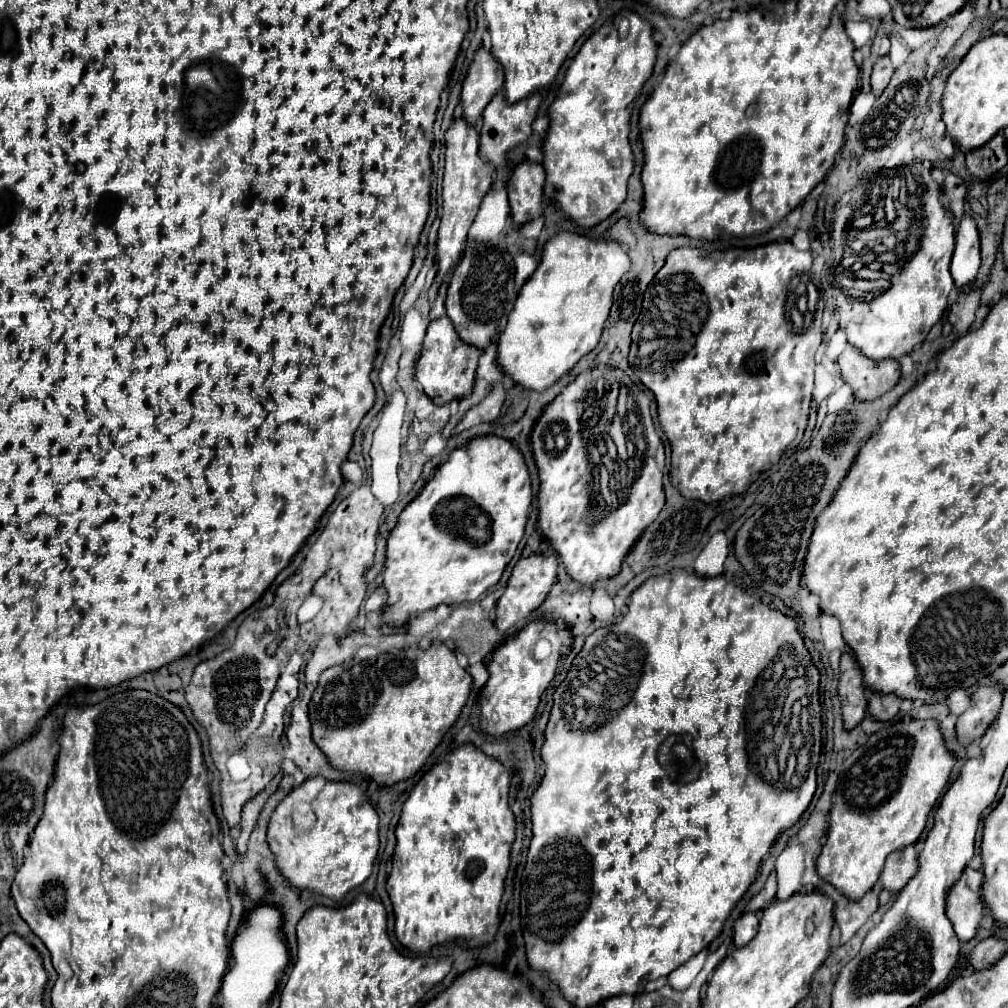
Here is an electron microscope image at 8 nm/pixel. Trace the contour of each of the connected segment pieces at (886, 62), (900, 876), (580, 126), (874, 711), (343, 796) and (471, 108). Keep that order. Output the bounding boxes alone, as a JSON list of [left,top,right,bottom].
[[871,56,895,96],[879,844,919,892],[543,10,657,226],[869,692,903,720],[267,776,379,900],[461,48,503,126]]

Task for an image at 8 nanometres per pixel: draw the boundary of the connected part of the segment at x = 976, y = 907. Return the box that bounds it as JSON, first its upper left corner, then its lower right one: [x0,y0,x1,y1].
[947,868,985,942]

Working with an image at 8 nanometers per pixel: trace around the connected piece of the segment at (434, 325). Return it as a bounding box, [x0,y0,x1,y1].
[417,316,479,406]

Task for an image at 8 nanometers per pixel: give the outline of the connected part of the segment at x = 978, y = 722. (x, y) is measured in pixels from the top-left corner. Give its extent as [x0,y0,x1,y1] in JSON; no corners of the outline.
[957,684,1005,742]

